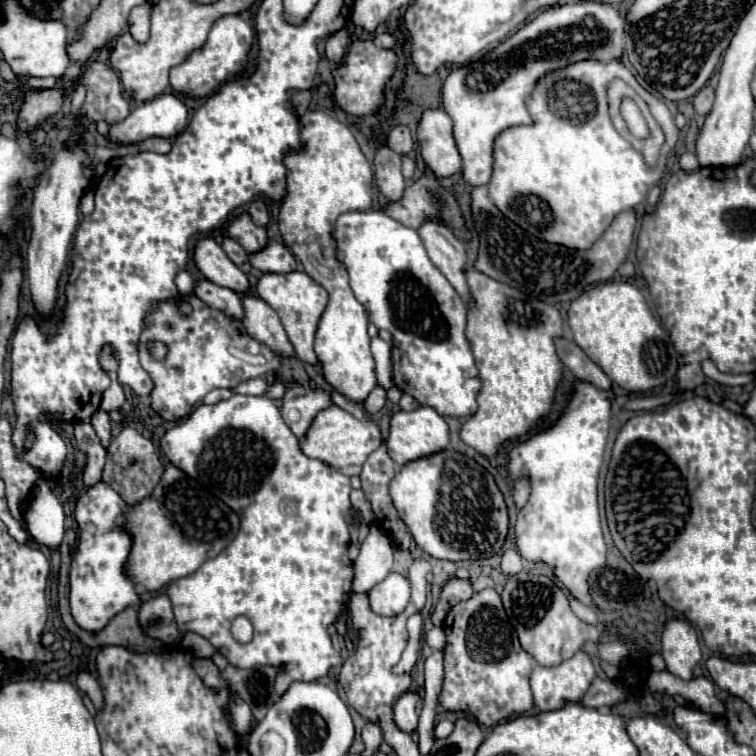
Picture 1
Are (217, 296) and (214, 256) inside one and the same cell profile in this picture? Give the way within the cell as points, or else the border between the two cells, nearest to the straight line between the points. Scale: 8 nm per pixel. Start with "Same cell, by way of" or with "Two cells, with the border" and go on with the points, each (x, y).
Two cells, with the border (204, 278), (213, 281), (216, 285), (233, 289), (236, 293), (242, 295)

